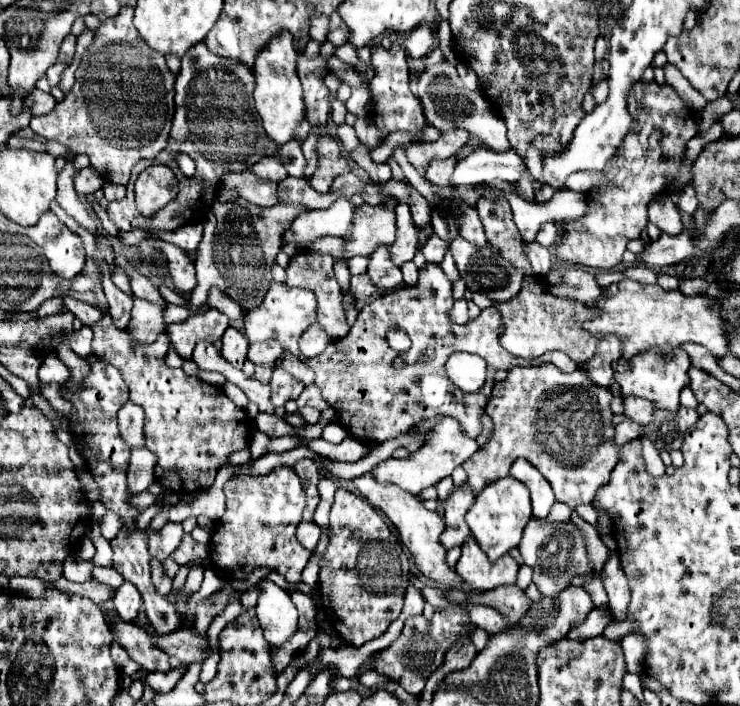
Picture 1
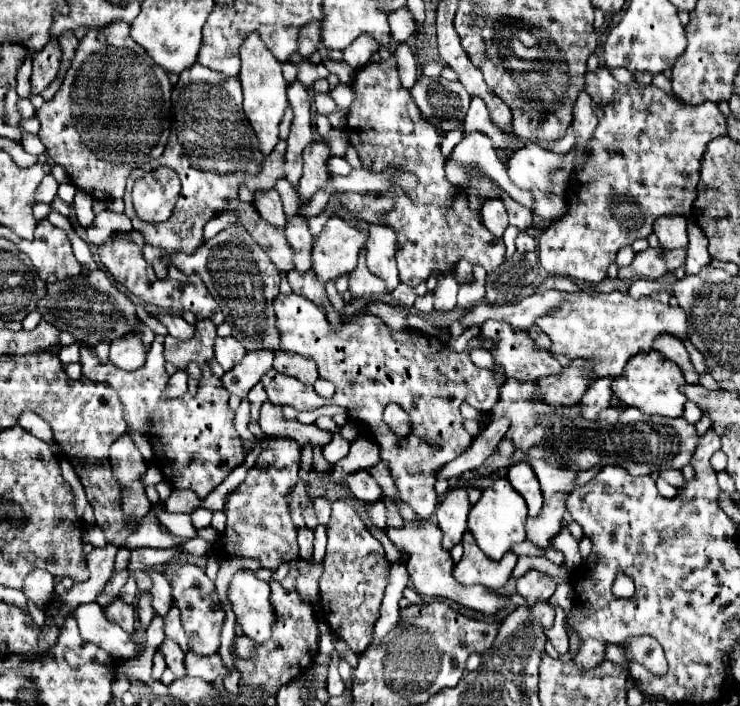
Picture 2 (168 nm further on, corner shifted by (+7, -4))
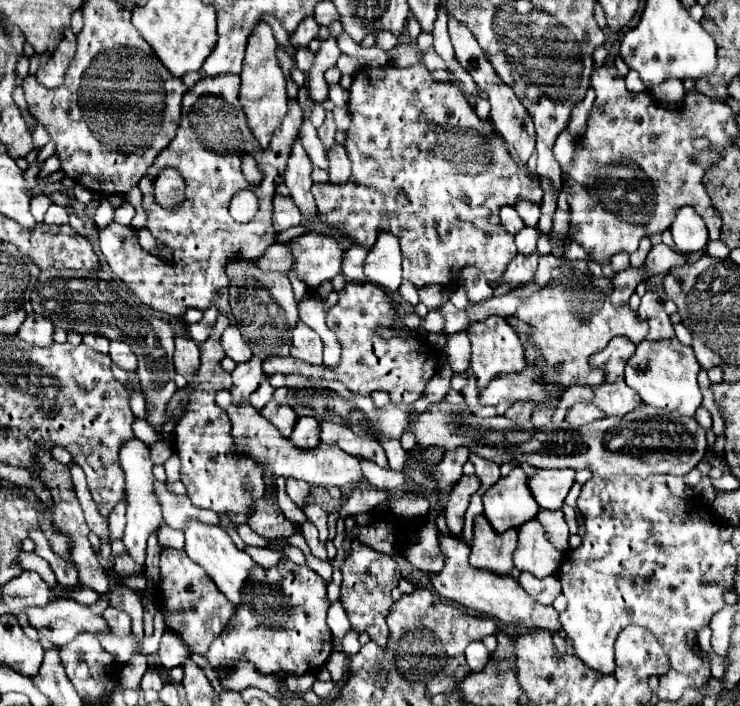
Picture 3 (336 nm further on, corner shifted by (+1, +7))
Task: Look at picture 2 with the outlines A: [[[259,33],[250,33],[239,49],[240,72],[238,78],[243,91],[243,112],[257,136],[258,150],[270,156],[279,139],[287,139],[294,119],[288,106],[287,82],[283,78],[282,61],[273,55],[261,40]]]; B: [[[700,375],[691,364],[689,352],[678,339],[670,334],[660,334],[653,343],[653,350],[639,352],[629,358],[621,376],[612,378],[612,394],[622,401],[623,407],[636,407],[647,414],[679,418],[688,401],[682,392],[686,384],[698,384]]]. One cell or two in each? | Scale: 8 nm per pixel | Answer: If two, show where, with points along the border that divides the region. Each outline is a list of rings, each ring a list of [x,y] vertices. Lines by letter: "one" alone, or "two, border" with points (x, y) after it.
A: two, border (287, 105), (279, 121), (280, 137)
B: two, border (653, 350), (672, 360), (682, 370), (686, 383)

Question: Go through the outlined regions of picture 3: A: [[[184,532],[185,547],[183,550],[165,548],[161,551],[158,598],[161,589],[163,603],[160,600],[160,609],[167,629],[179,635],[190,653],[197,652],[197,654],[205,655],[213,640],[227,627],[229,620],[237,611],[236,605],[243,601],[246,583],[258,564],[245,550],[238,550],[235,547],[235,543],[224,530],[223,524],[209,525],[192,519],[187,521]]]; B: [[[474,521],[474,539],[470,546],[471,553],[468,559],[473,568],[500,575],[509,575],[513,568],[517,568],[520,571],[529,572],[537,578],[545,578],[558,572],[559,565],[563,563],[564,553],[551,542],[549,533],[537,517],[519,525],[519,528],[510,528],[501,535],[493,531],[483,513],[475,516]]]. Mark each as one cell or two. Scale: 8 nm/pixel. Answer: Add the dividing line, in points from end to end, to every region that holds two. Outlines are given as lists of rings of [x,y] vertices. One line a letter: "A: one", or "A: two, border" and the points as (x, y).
A: two, border (184, 548), (184, 551), (203, 568), (216, 587), (235, 605)
B: two, border (516, 529), (517, 543), (513, 553), (515, 567)

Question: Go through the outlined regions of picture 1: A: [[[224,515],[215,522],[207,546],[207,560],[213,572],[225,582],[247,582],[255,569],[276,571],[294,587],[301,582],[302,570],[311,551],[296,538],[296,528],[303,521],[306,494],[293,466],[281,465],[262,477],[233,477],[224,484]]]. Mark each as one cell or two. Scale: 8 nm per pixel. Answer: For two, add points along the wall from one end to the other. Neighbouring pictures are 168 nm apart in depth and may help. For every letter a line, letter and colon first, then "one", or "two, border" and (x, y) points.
A: one

